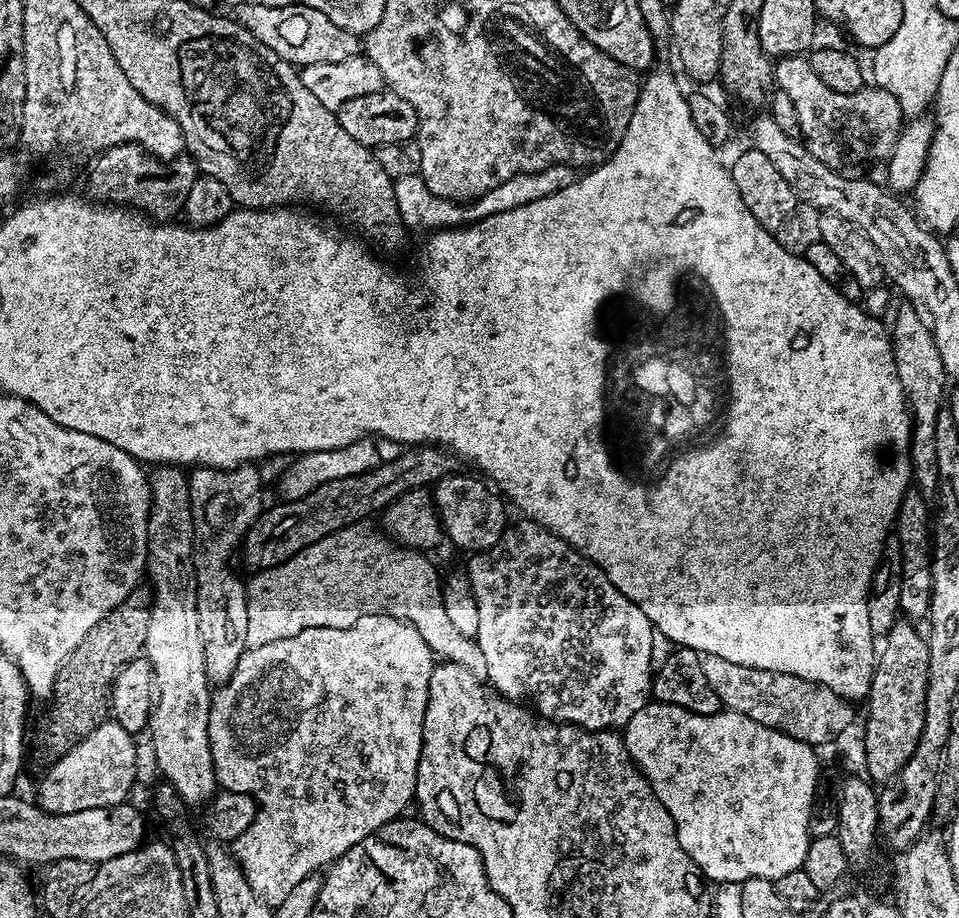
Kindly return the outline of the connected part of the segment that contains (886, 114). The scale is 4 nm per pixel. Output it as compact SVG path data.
M802 54L781 57L774 68L774 80L779 91L790 94L790 102L794 104L798 116L801 141L820 162L837 167L843 156L852 164L864 164L867 160L884 162L891 156L896 140L900 137L902 113L898 98L894 98L894 94L890 94L885 88L865 86L850 94L835 92L830 86L826 86L826 82L822 82L822 78L818 78L818 74L814 74L808 57Z

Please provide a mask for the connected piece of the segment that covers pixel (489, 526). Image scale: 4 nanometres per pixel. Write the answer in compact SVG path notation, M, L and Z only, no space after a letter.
M466 475L446 476L437 481L434 485L435 503L449 541L452 539L460 548L487 550L495 546L506 531L505 501L499 491L491 492L482 481Z

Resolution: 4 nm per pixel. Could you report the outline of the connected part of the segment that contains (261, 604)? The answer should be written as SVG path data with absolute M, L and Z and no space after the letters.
M366 526L342 528L336 533L314 542L304 551L297 552L284 563L255 573L252 582L247 585L249 621L247 623L247 647L262 646L278 638L290 638L302 630L311 628L353 628L358 618L363 616L398 616L409 620L426 638L433 655L447 663L466 666L475 677L487 681L489 667L486 654L483 653L475 637L462 635L454 626L444 606L442 576L427 560L423 551L405 547L383 531L375 532Z

